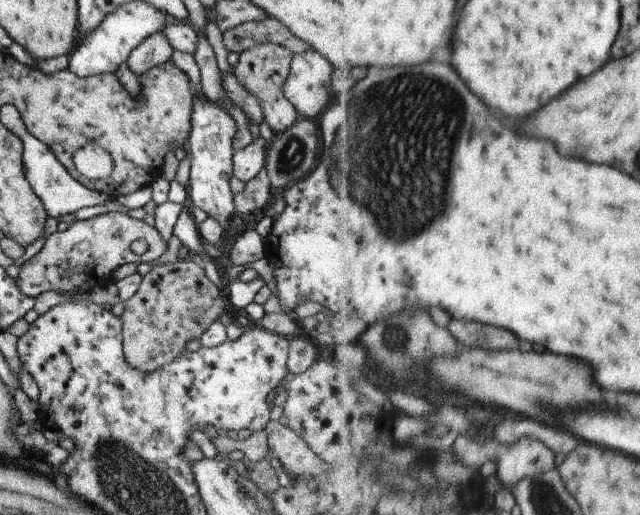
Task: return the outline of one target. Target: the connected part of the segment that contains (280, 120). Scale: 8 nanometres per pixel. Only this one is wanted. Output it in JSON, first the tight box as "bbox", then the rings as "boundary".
{"bbox":[232,42,299,133],"boundary":[[[266,42],[241,52],[238,64],[232,68],[232,73],[238,82],[258,99],[263,120],[270,125],[273,132],[281,133],[288,130],[297,121],[299,115],[296,107],[286,98],[283,89],[293,55],[293,52],[283,46]]]}

